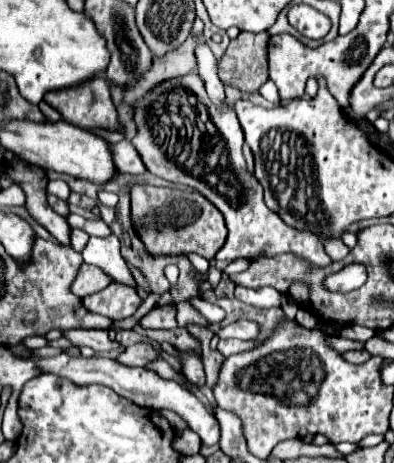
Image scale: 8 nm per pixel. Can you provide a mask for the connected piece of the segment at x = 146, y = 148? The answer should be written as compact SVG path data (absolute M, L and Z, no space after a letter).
M186 74L156 86L134 104L134 120L138 124L138 134L132 138L132 144L140 152L148 172L168 182L196 188L224 214L228 238L216 254L218 262L232 262L236 258L254 260L258 256L272 258L286 252L298 254L310 266L318 268L332 262L324 244L314 238L312 232L290 230L278 214L266 208L260 182L246 170L242 156L244 134L234 110L224 108L218 112L198 74Z

